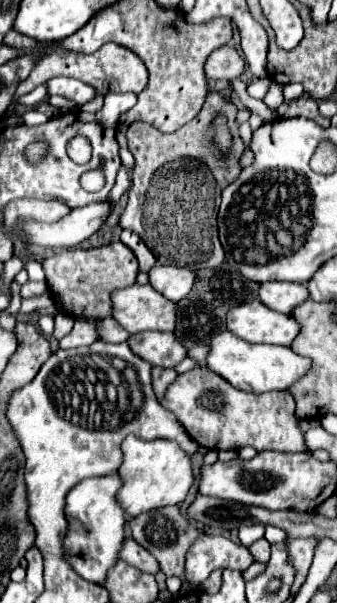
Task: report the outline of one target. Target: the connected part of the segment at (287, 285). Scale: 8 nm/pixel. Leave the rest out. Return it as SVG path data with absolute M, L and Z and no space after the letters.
M264 282L260 284L260 300L276 312L288 314L294 306L308 300L308 290L304 284L292 282Z

